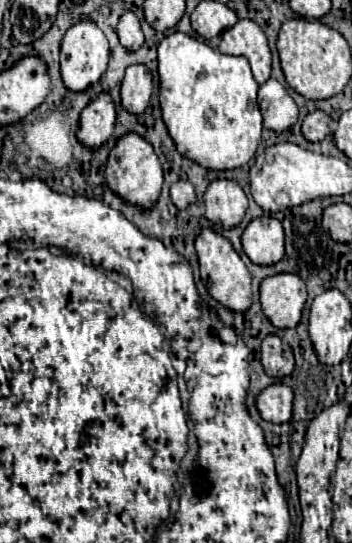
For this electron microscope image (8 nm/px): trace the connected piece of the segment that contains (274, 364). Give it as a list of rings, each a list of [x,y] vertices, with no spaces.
[[[267,336],[261,342],[261,364],[271,378],[283,378],[293,372],[293,352],[279,336]]]

